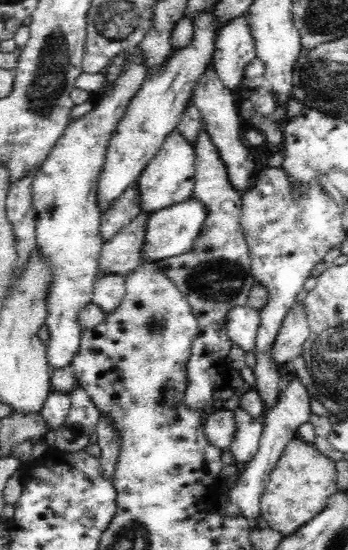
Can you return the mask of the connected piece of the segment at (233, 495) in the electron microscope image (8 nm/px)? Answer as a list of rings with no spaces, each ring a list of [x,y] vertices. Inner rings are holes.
[[[298,375],[292,378],[284,390],[281,390],[278,403],[261,418],[263,434],[260,438],[256,455],[250,462],[247,462],[248,466],[242,472],[240,479],[236,481],[236,486],[232,486],[223,500],[228,503],[237,504],[241,512],[240,514],[249,520],[251,528],[257,528],[256,518],[261,516],[262,494],[266,490],[273,467],[277,464],[278,459],[282,457],[282,452],[286,449],[286,446],[295,438],[298,428],[310,421],[310,416],[313,414],[310,408],[310,398],[306,386],[298,379]]]

